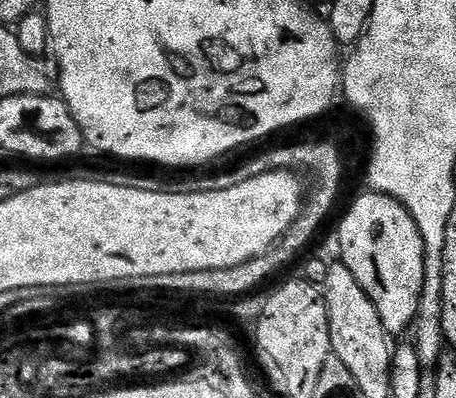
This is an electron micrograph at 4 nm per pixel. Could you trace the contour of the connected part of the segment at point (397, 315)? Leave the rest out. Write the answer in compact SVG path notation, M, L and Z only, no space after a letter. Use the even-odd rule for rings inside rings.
M367 190L346 211L338 227L338 251L340 261L352 269L352 277L360 281L360 289L368 293L384 329L392 337L401 331L409 332L418 318L418 306L422 303L424 289L424 241L416 221L396 201L387 195Z

